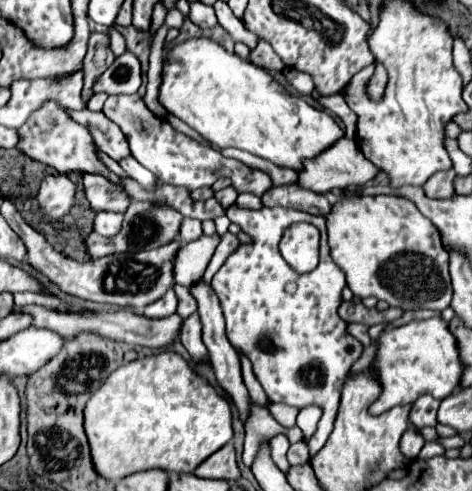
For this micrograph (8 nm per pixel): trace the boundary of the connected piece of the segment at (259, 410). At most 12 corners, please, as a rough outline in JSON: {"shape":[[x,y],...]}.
{"shape":[[252,402],[242,462],[250,468],[260,442],[280,433],[290,444],[302,439],[298,426],[285,428]]}

